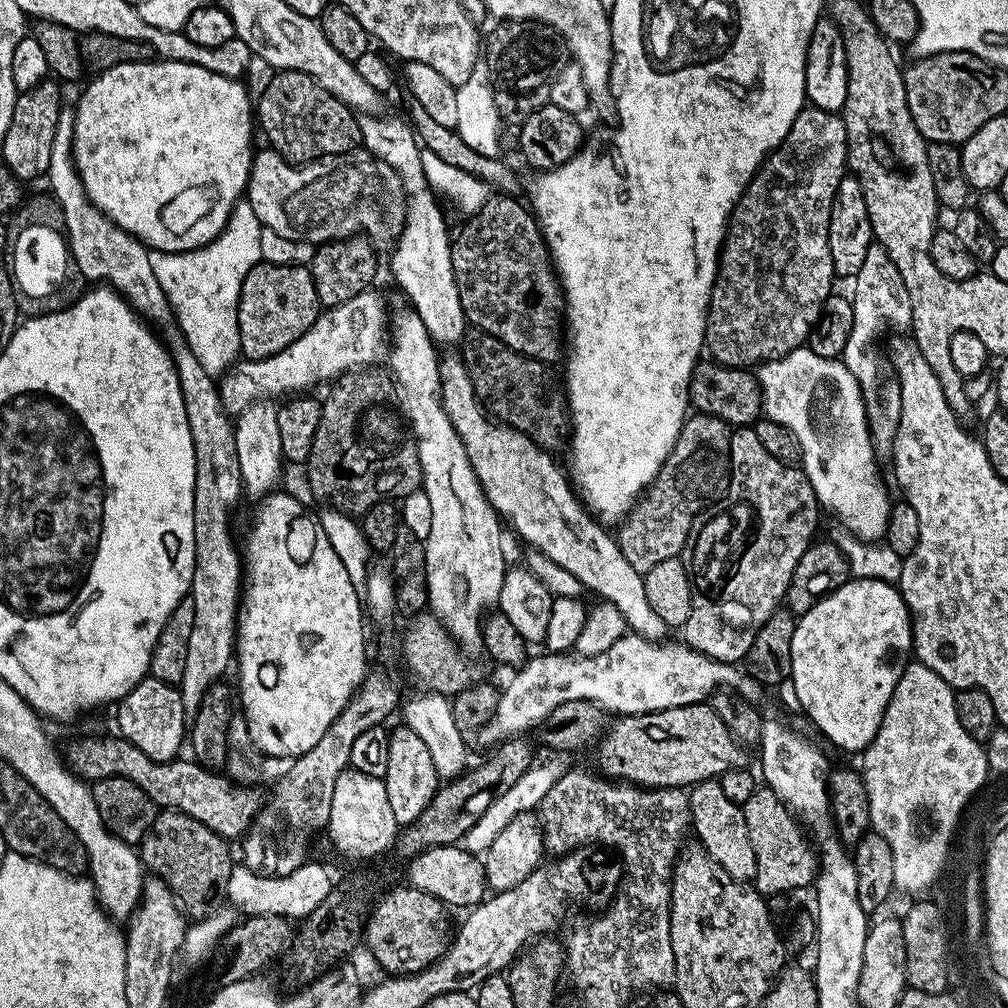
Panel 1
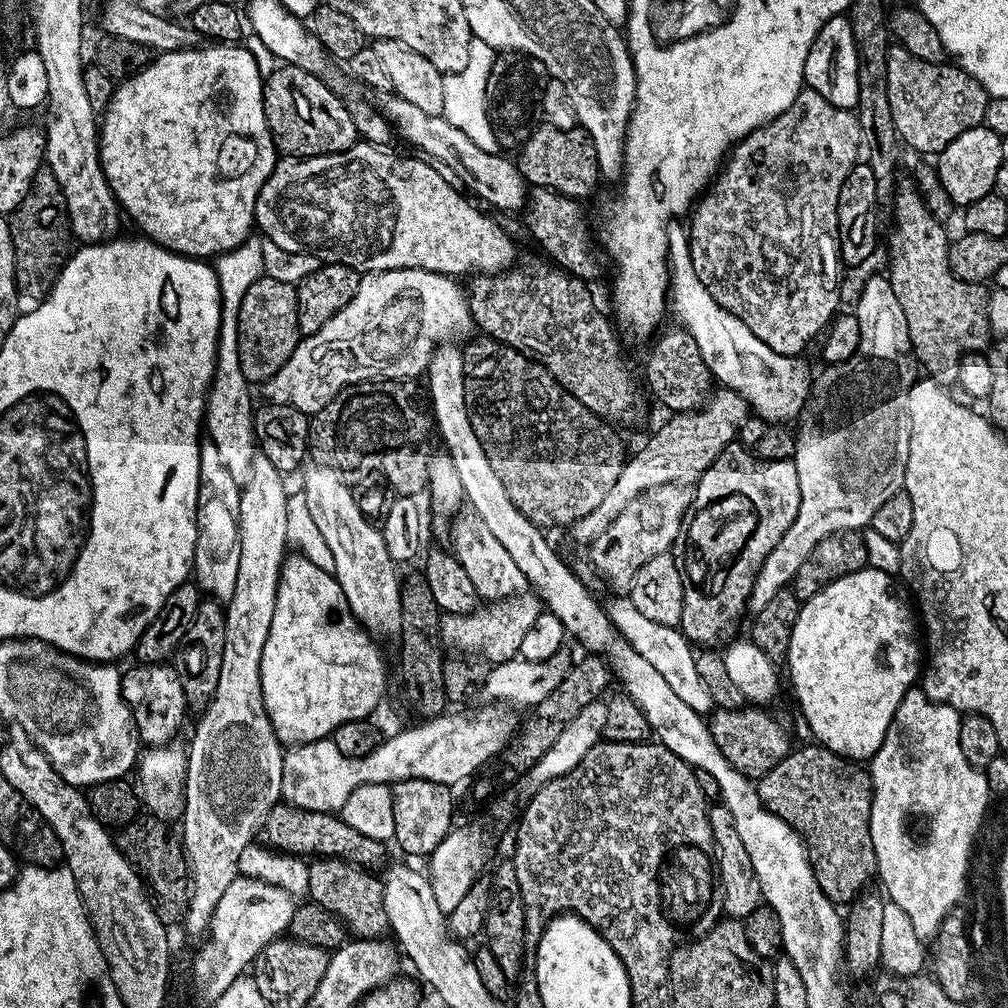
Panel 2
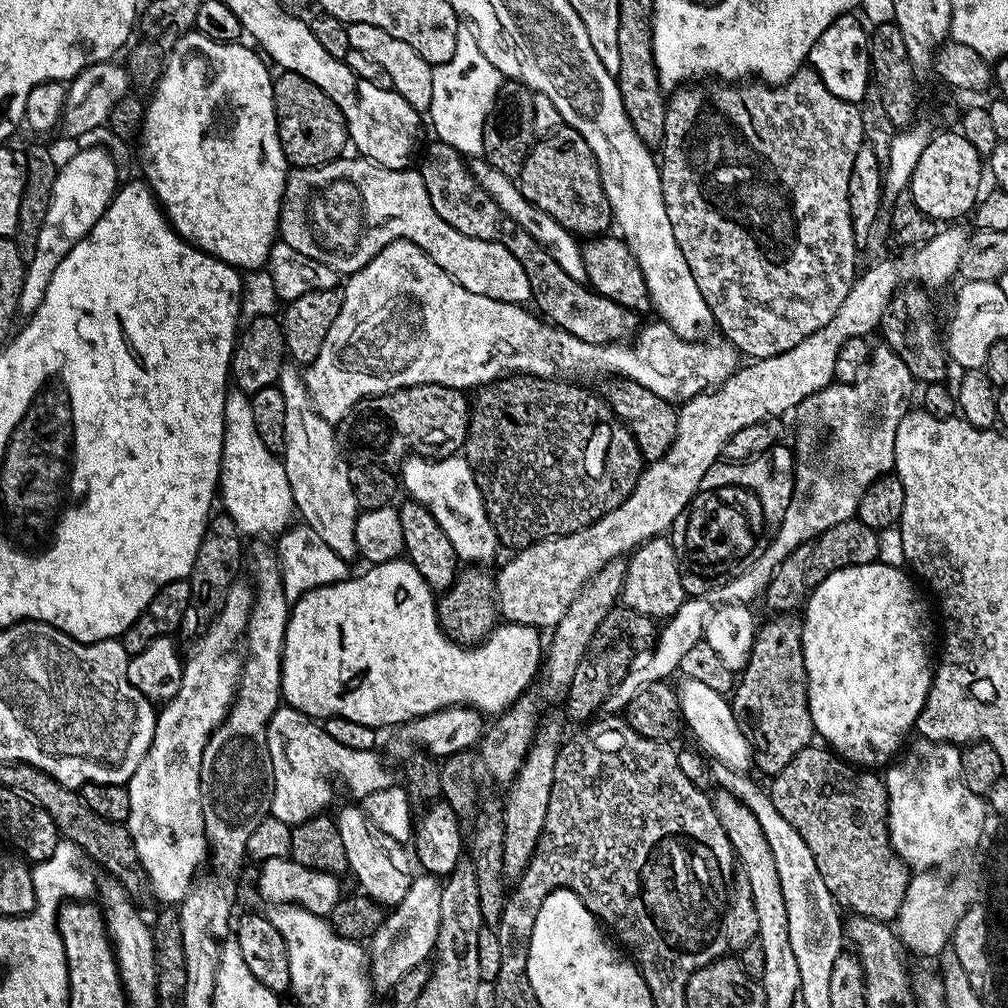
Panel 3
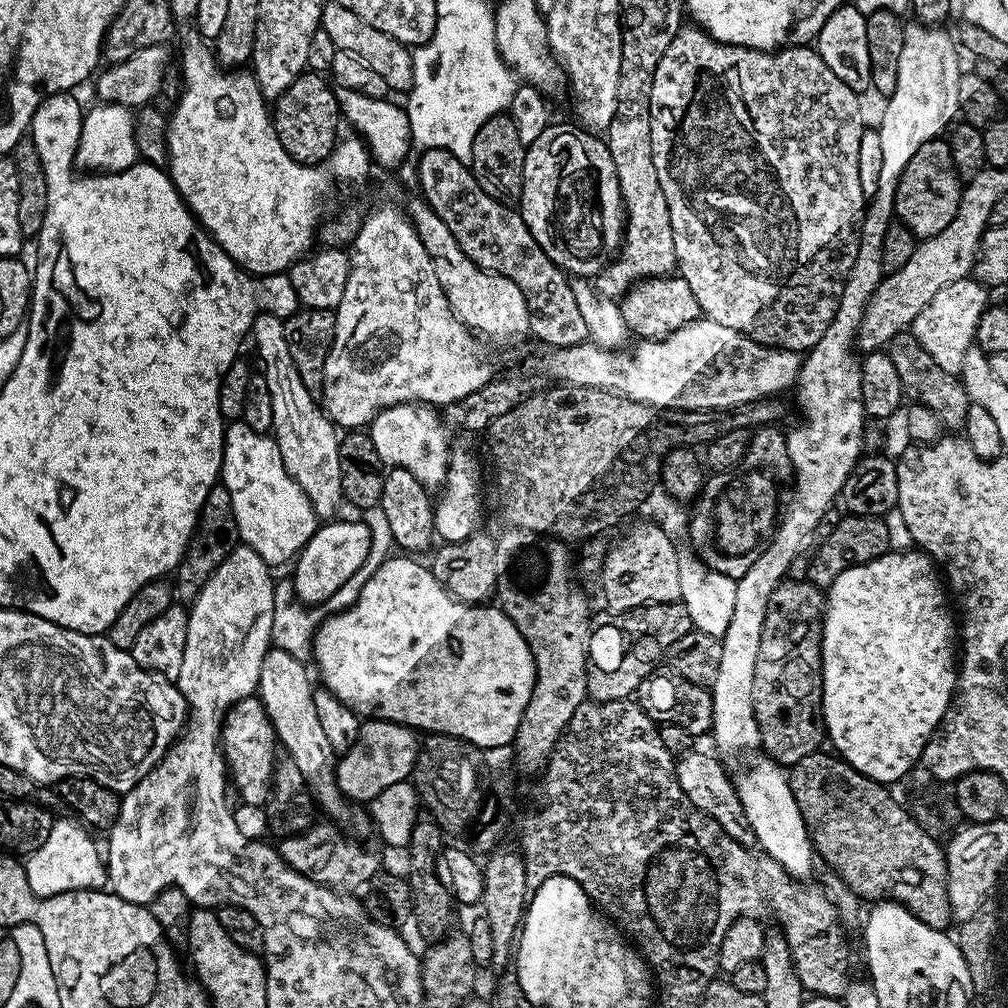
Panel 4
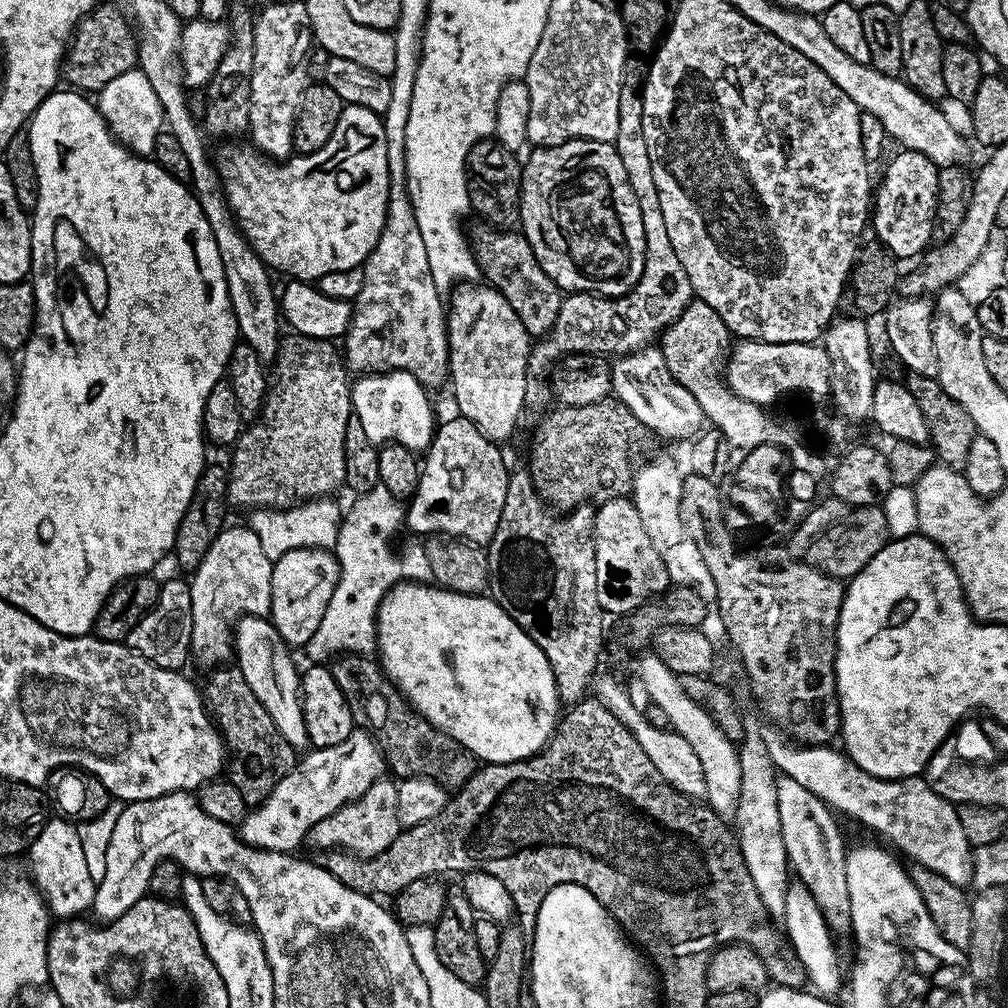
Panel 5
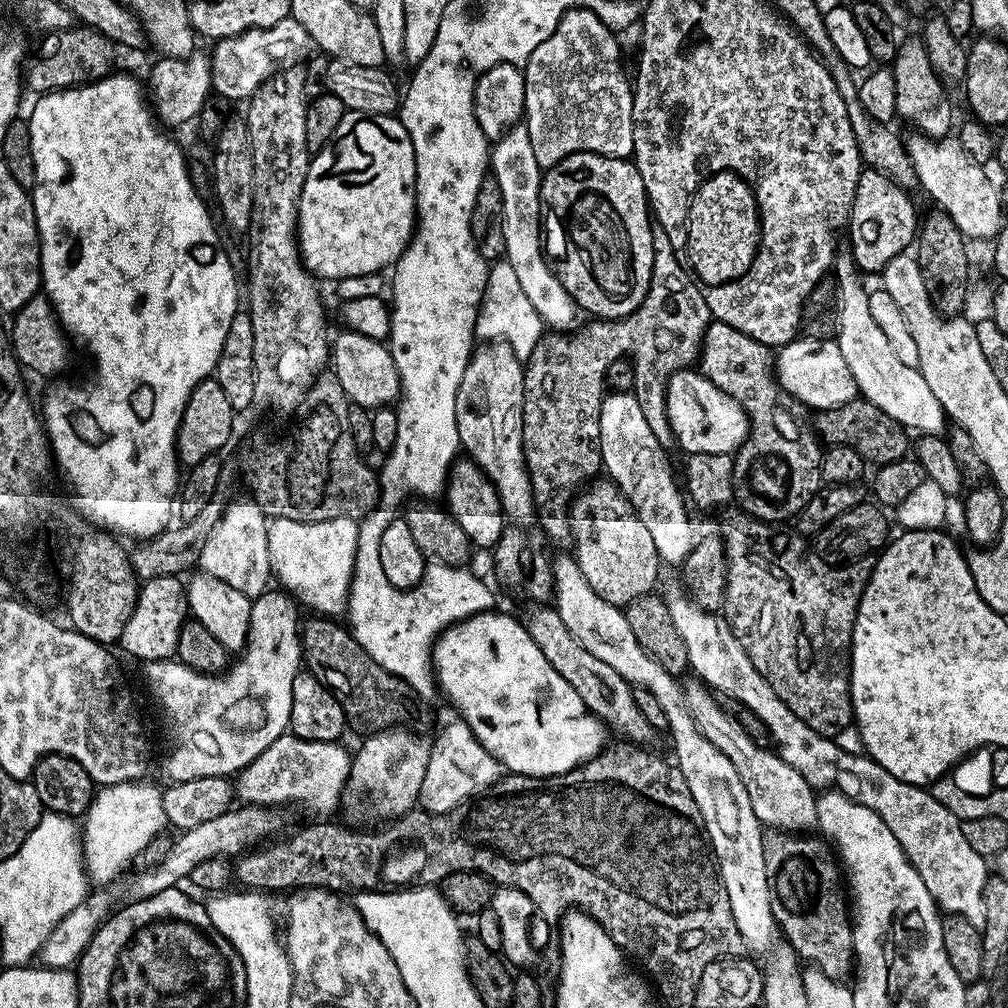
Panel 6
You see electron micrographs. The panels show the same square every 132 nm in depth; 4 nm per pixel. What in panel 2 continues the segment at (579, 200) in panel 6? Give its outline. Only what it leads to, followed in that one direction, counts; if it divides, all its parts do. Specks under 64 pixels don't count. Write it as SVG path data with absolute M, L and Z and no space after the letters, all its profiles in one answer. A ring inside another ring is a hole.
M551 126L533 127L530 138L518 149L518 167L529 185L549 188L563 196L585 198L602 180L594 142L583 128L553 128Z

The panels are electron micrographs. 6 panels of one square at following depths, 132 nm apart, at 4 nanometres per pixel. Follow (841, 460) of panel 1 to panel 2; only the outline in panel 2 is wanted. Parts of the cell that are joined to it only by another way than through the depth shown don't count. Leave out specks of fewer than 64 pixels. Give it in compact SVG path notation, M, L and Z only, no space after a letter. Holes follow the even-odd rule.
M673 222L668 225L670 308L671 311L672 308L676 311L677 318L681 320L677 321L692 335L694 342L698 342L698 350L706 362L708 371L712 373L715 383L729 388L731 392L738 393L747 402L749 409L764 420L788 422L791 421L791 416L799 417L805 411L806 401L810 396L810 376L808 380L808 368L803 364L803 359L783 356L770 350L770 346L766 346L766 342L762 342L762 338L758 338L758 334L754 334L750 330L750 326L743 324L737 316L730 314L722 306L718 306L718 302L714 302L710 290L706 290L706 286L702 286L698 274L694 274L692 255L688 249L689 233L686 231L685 225L683 228L680 224L683 223Z

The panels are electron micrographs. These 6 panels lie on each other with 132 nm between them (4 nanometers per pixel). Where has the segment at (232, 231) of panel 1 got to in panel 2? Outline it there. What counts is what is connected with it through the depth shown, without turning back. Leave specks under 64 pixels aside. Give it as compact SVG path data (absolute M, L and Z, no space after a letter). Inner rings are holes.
M249 238L234 250L223 252L215 257L214 267L220 287L220 337L216 347L216 369L206 401L206 434L210 443L218 446L218 455L222 457L226 470L230 470L238 482L243 482L248 477L253 456L257 455L258 445L254 427L253 389L246 374L242 374L242 362L238 362L238 310L242 306L242 298L246 298L246 290L250 290L255 280L264 275L260 240Z

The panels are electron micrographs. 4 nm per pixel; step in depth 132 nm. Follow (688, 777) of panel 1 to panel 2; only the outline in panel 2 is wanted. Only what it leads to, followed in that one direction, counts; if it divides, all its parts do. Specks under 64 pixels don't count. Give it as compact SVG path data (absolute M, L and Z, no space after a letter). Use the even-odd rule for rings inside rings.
M756 706L716 708L708 720L708 729L724 757L753 782L770 774L770 770L774 770L774 766L778 766L778 762L790 754L788 732L784 729L783 722L778 717L771 716L768 710Z

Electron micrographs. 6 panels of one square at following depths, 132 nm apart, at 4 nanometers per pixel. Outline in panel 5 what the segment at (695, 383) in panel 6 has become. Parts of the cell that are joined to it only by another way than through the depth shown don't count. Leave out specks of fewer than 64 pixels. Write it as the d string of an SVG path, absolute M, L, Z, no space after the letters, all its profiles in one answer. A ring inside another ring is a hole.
M659 347L641 348L639 352L629 352L617 360L620 361L612 364L612 391L614 396L633 412L640 426L645 429L648 427L650 431L666 436L670 440L686 439L685 441L695 437L705 427L706 419L702 407L698 406L690 390L686 390L686 386L682 386L676 381L674 374L670 374L670 366L666 366L666 358Z

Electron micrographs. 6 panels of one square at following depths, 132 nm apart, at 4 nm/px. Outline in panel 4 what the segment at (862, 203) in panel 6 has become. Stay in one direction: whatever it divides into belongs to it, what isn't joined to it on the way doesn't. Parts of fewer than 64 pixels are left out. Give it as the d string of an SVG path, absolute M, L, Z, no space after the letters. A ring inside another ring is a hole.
M937 138L920 146L907 163L898 182L895 219L905 224L917 238L927 238L946 230L960 205L962 181L950 154L947 139Z

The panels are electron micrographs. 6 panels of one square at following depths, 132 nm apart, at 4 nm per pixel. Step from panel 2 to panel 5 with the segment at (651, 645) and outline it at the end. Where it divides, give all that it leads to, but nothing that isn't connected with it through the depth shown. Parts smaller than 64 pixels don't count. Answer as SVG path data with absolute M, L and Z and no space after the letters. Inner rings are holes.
M801 882L789 883L786 890L786 906L784 907L782 923L784 923L785 929L783 928L783 931L786 933L791 951L800 960L802 967L804 967L807 983L810 985L811 991L819 996L827 998L835 997L835 992L840 988L840 958L836 954L836 944L832 941L834 932L829 928L827 920L823 916L823 911L819 909L815 901L814 894L810 892L805 884Z

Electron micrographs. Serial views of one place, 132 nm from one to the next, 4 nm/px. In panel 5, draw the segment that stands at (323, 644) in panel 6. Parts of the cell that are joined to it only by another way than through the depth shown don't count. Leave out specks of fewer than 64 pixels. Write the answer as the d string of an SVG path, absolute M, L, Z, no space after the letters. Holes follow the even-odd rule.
M344 654L331 665L331 670L338 682L338 690L342 690L342 698L346 698L350 706L353 725L357 729L364 729L372 736L377 747L383 752L387 767L392 772L396 771L397 777L430 776L445 786L459 786L474 775L478 767L476 757L467 752L457 740L450 738L450 734L446 734L440 728L435 728L425 716L418 714L416 709L405 700L402 693L396 689L396 685L389 680L384 669L375 659L364 654Z

